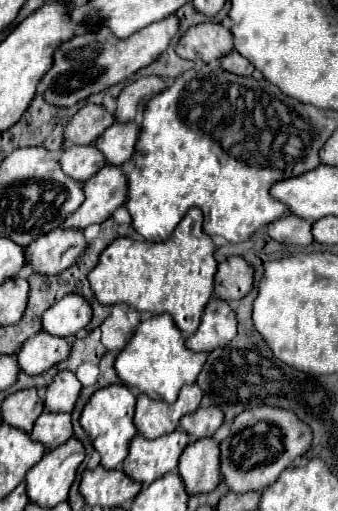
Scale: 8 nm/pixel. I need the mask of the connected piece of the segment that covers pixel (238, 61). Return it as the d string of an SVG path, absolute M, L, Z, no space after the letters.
M232 51L232 53L228 53L224 59L222 59L222 65L220 65L224 71L228 71L228 73L236 73L236 75L244 75L244 77L250 77L252 75L252 71L254 71L254 67L248 63L248 61L244 61L244 57L240 57L236 51Z

